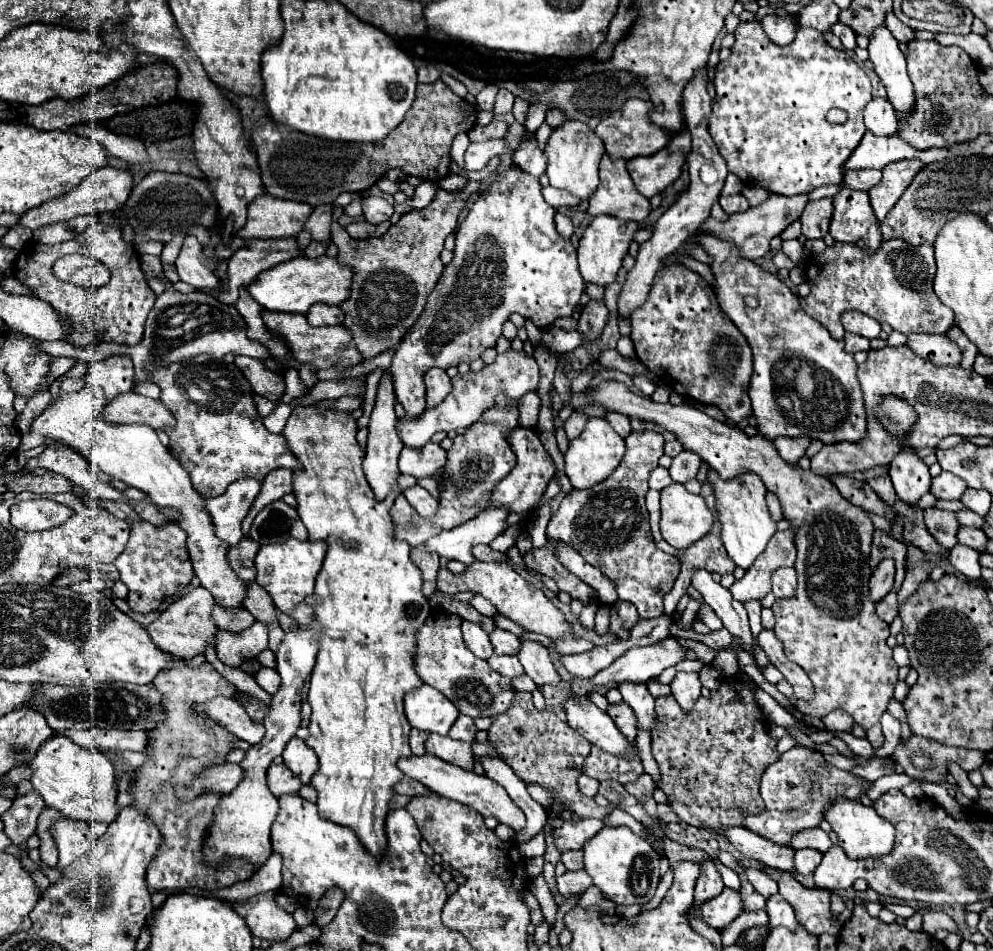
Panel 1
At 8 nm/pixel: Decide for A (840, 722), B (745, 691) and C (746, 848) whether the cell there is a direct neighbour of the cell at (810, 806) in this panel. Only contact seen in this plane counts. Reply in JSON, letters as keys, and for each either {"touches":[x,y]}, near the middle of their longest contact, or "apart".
{"A":"apart","B":{"touches":[760,793]},"C":{"touches":[765,837]}}

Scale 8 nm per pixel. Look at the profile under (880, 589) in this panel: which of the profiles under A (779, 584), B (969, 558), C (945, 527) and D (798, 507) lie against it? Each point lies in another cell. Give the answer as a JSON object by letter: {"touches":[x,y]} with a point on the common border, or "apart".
{"A":"apart","B":"apart","C":"apart","D":{"touches":[868,589]}}

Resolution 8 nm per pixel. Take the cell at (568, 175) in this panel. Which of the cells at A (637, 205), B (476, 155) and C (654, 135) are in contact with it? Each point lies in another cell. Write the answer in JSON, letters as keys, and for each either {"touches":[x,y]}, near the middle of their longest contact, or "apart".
{"A":{"touches":[598,176]},"B":"apart","C":{"touches":[600,138]}}

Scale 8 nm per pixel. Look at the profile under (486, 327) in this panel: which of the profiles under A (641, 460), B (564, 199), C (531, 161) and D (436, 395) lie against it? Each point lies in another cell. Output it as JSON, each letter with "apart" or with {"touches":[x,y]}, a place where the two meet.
{"A":"apart","B":{"touches":[545,199]},"C":{"touches":[527,172]},"D":{"touches":[424,382]}}

